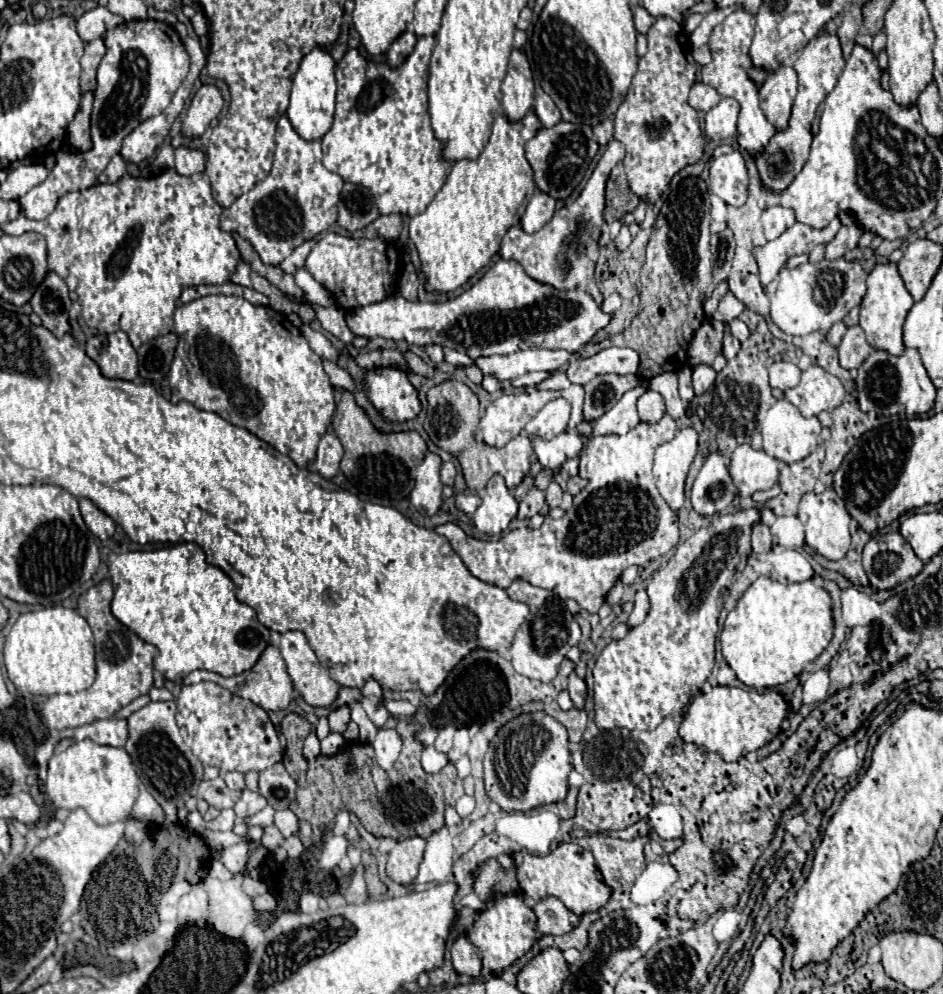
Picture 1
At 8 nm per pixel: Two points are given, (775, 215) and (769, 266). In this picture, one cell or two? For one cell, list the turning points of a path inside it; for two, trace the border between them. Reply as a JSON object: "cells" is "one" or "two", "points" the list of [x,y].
{"cells":"two","points":[[768,241],[775,240],[776,238],[778,238],[778,236],[781,236],[788,228],[790,228],[790,226],[793,226],[797,221]]}

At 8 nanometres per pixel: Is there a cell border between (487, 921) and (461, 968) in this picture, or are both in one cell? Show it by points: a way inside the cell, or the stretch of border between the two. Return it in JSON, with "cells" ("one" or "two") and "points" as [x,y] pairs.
{"cells":"two","points":[[466,935],[468,937],[468,940],[470,940],[470,942],[474,944],[474,946],[477,946],[478,950],[481,952],[483,972]]}

